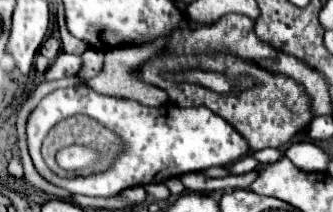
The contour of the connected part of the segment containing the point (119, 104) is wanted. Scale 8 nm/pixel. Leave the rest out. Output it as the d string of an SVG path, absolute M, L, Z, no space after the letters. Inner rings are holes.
M81 84L71 88L59 88L47 94L37 104L37 108L31 112L27 122L27 144L37 172L47 182L61 186L67 192L85 194L85 196L117 196L125 188L165 182L169 178L183 176L189 172L201 172L213 166L229 166L251 152L245 138L241 138L237 130L229 126L229 122L213 114L209 108L203 106L181 108L175 102L165 102L159 108L141 106L139 102L133 100L97 94L95 90L89 90L89 86L81 86ZM77 114L89 116L91 120L99 122L107 130L113 130L119 136L123 148L117 152L113 166L107 168L105 172L95 172L89 176L75 176L75 178L59 178L43 162L41 144L47 132L55 124Z

